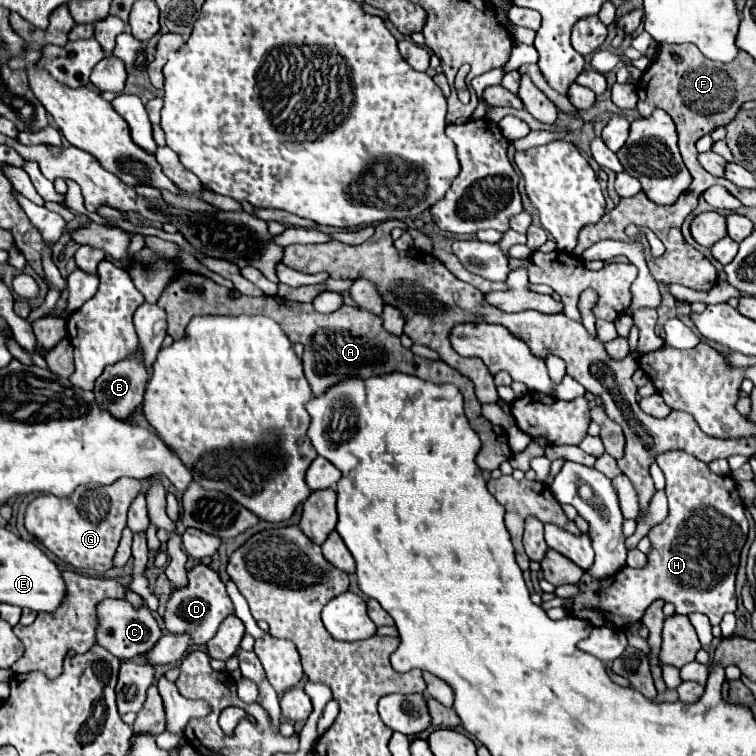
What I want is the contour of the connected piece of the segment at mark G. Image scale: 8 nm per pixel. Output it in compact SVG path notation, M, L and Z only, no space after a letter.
M119 478L111 486L79 486L69 496L69 500L61 500L53 494L41 494L27 506L25 528L63 562L83 570L91 568L97 572L105 572L113 566L111 562L119 546L121 532L127 526L127 510L139 492L139 480Z

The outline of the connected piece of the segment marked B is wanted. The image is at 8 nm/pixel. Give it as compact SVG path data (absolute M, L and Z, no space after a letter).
M141 354L107 366L99 380L95 380L95 400L97 404L111 412L115 418L127 420L139 402L143 402L145 382L149 374L143 366Z

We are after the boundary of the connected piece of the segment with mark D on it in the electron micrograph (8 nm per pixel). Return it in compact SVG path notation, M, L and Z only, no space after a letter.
M195 564L191 570L187 570L187 580L187 586L173 588L165 606L163 624L169 634L189 634L197 646L205 646L215 636L219 624L227 616L235 614L235 606L225 590L223 580L207 564Z

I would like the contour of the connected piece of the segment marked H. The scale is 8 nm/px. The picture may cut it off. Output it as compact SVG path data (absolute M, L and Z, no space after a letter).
M685 452L659 454L657 464L667 480L669 516L647 534L653 544L649 566L625 566L605 580L595 580L585 572L577 584L581 588L579 596L567 600L567 612L593 622L593 626L597 616L607 620L607 612L623 614L623 626L641 620L649 604L657 598L673 602L679 614L707 614L713 626L717 626L727 612L737 610L735 574L749 524L735 482L729 476L713 474L705 462Z

